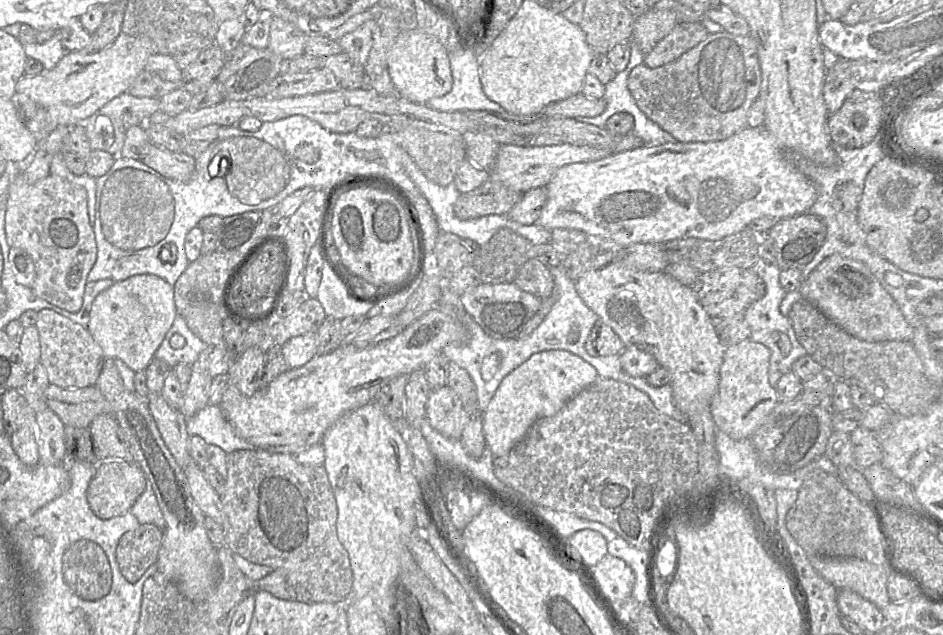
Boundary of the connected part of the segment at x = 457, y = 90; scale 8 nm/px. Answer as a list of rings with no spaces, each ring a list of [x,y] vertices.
[[[462,45],[457,51],[448,52],[453,86],[449,93],[442,97],[432,98],[427,105],[439,112],[455,111],[494,111],[498,114],[510,115],[498,103],[492,101],[483,91],[480,80],[480,65],[475,51],[464,48]]]

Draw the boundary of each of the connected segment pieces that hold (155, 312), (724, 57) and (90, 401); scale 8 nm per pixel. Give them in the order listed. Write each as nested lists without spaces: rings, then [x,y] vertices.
[[[135,275],[124,281],[115,282],[94,299],[87,329],[107,359],[120,359],[137,372],[146,370],[171,328],[176,315],[173,285],[155,275]]]
[[[725,31],[709,33],[698,45],[682,54],[677,60],[666,65],[649,68],[643,63],[634,66],[628,76],[628,88],[638,107],[648,118],[660,125],[679,142],[713,142],[725,140],[748,126],[747,118],[749,110],[758,98],[761,87],[761,68],[757,53],[756,41],[751,35],[734,35]]]
[[[49,384],[45,390],[48,407],[64,426],[88,428],[99,415],[113,415],[113,410],[96,385],[84,388],[61,388]]]

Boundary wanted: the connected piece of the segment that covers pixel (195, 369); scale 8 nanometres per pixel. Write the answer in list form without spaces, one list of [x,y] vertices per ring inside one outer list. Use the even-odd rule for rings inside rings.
[[[211,347],[204,349],[192,364],[192,374],[188,388],[184,393],[180,412],[184,417],[190,418],[199,410],[209,404],[212,377],[209,373],[208,363]]]

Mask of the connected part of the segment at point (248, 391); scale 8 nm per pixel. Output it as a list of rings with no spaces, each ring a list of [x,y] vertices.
[[[258,347],[248,348],[239,356],[236,363],[233,363],[229,374],[244,396],[250,397],[261,388],[264,365],[265,353]]]

